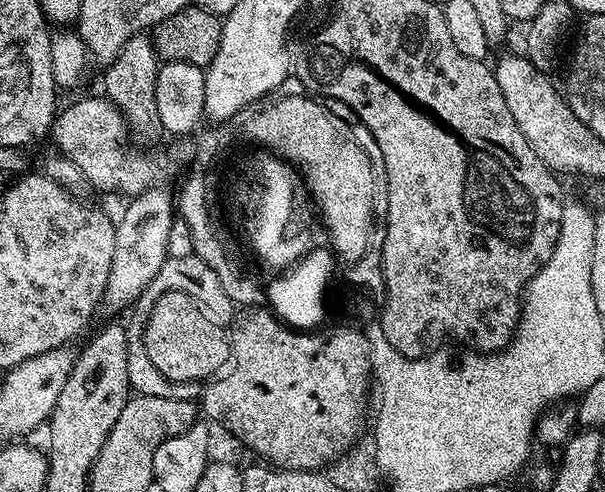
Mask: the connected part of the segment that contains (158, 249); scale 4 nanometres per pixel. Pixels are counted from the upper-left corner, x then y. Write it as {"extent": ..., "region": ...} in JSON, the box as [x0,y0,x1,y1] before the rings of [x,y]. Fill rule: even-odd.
{"extent":[103,188,174,310],"region":[[[161,188],[147,190],[145,194],[137,194],[131,199],[132,202],[124,210],[124,215],[116,222],[116,239],[114,240],[114,260],[110,260],[110,276],[106,276],[106,288],[104,289],[103,305],[112,310],[120,310],[123,306],[131,307],[139,298],[141,292],[158,276],[158,268],[168,256],[166,240],[170,237],[170,228],[174,221],[174,202],[168,199],[168,194]]]}

